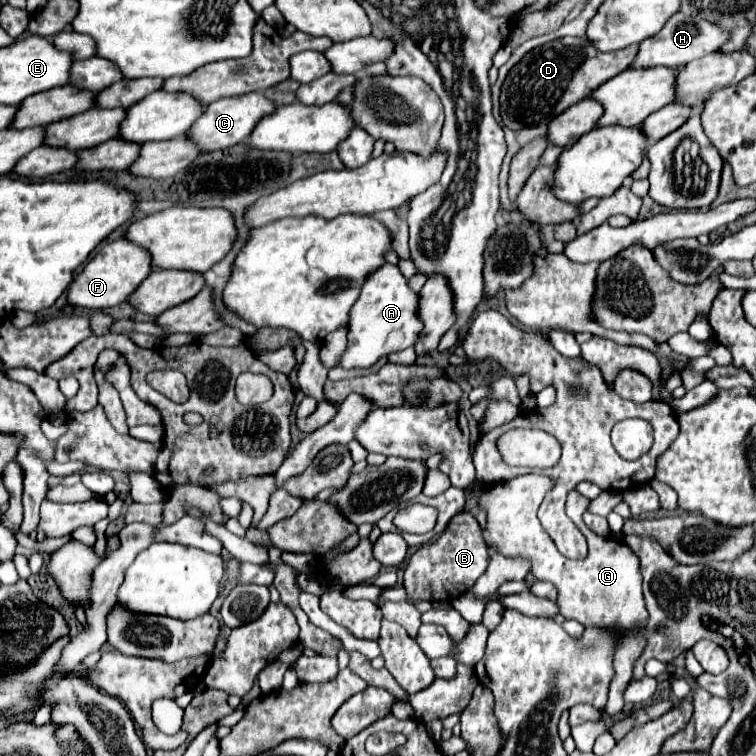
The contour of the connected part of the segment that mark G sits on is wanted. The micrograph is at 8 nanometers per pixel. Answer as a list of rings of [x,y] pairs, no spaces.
[[[526,474],[504,482],[482,484],[478,494],[478,506],[486,512],[486,528],[482,528],[482,536],[488,546],[492,546],[498,554],[508,558],[524,558],[530,562],[530,576],[536,580],[552,582],[558,590],[556,606],[564,618],[574,618],[582,626],[602,626],[608,628],[618,624],[626,630],[634,628],[642,620],[646,620],[648,612],[644,608],[642,598],[642,574],[638,568],[638,558],[630,550],[624,540],[618,538],[602,538],[588,530],[582,522],[582,514],[586,512],[588,498],[570,492],[566,502],[566,516],[578,526],[578,530],[588,540],[588,556],[584,560],[568,560],[564,558],[552,538],[542,528],[536,518],[538,506],[544,500],[544,494],[552,488],[552,480],[542,474]]]

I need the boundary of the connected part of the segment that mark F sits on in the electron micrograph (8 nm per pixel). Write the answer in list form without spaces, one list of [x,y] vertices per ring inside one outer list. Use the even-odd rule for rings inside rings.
[[[120,238],[106,246],[102,246],[82,268],[82,272],[68,286],[68,306],[72,308],[88,308],[88,310],[104,310],[118,306],[138,288],[138,284],[150,274],[150,258],[146,250],[140,246],[132,246],[128,240]]]

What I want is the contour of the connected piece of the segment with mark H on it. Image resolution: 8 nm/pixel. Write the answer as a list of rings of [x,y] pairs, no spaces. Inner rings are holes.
[[[678,12],[672,18],[668,18],[668,22],[664,24],[664,28],[658,34],[640,42],[636,60],[630,64],[630,68],[632,70],[652,68],[652,66],[680,68],[680,66],[686,66],[688,62],[692,62],[704,54],[716,52],[726,40],[728,40],[728,34],[724,30],[720,30],[718,26],[712,26],[710,22],[704,22],[704,20],[692,18],[692,16],[684,16]]]

